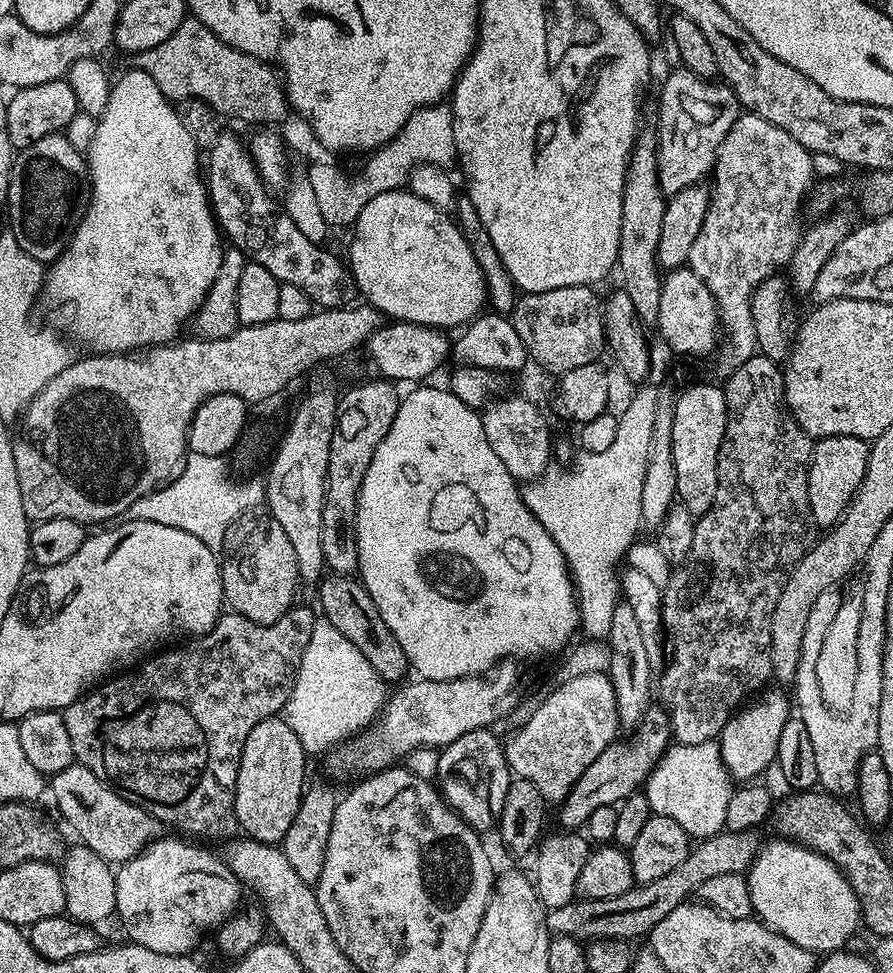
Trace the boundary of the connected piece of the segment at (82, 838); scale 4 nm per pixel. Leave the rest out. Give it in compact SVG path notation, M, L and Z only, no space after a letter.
M73 762L66 770L62 770L50 780L50 794L56 799L56 808L64 815L64 820L77 832L79 843L86 845L94 854L98 854L103 860L108 861L113 866L125 864L143 852L153 840L159 840L162 836L162 825L160 821L154 819L146 810L126 802L110 786L106 786L93 772L79 762Z

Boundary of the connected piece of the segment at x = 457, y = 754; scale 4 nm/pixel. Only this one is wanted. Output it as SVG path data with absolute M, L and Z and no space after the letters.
M488 730L462 734L462 738L450 742L440 752L436 771L435 783L441 796L447 800L448 807L477 830L485 830L491 824L493 827L499 821L504 794L510 783L507 775L499 776L499 772L507 773L509 766L501 741L496 741L492 734Z

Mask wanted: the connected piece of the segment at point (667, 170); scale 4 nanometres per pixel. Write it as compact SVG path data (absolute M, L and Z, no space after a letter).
M683 66L669 71L660 88L658 127L658 182L665 197L671 198L701 183L713 171L723 139L740 117L742 109L732 89L723 82L704 80Z

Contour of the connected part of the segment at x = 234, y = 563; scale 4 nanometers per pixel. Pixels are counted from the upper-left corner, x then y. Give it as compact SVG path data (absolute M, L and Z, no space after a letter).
M274 519L265 528L256 528L244 540L240 556L223 557L222 590L224 604L231 611L250 618L250 622L273 624L288 615L296 596L296 584L301 583L298 562L294 558L294 546L286 539L282 526Z

